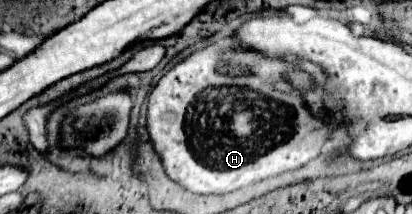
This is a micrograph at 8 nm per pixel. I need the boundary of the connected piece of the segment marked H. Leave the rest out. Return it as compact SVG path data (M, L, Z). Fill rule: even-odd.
M210 45L190 55L184 63L176 65L172 71L168 71L152 91L148 101L148 119L146 119L146 129L150 135L152 149L160 157L166 175L186 191L198 195L230 193L270 177L278 177L286 171L300 169L302 165L320 155L322 143L326 141L328 135L328 129L320 121L314 121L314 117L310 115L308 107L300 97L300 91L306 89L310 81L312 81L310 75L306 71L300 71L292 63L280 59L270 61L268 57L260 57L258 53L250 53L236 47ZM224 59L236 65L248 63L248 67L252 67L256 73L250 77L232 77L232 79L220 77L216 75L216 63ZM282 75L290 77L290 83L296 89L294 93L286 95L272 89L272 83Z

